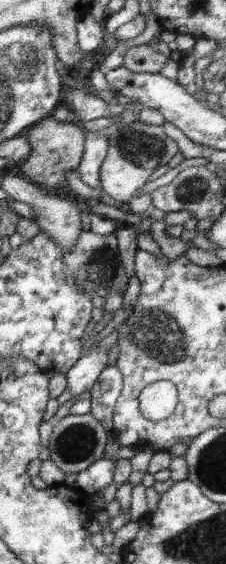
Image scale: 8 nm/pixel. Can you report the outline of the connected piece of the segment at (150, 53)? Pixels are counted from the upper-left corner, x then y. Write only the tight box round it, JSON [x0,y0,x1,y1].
[123,44,169,73]

